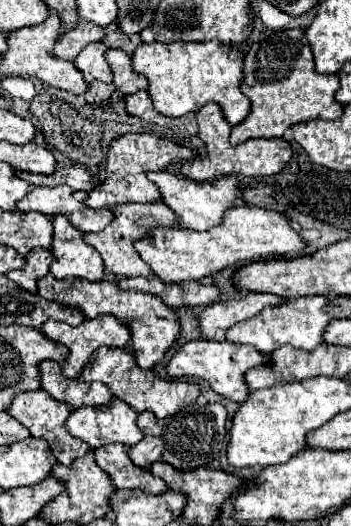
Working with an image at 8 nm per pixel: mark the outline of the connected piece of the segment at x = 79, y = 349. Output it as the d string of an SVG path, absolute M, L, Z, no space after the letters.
M96 317L96 319L86 319L84 323L80 323L78 327L70 327L66 323L58 323L58 321L46 321L40 331L52 339L54 343L60 343L64 347L68 347L68 357L66 361L62 363L62 375L66 375L68 379L78 379L80 377L80 371L82 367L86 365L86 361L90 359L90 355L106 345L106 347L126 347L130 343L130 331L126 325L122 325L116 317Z

